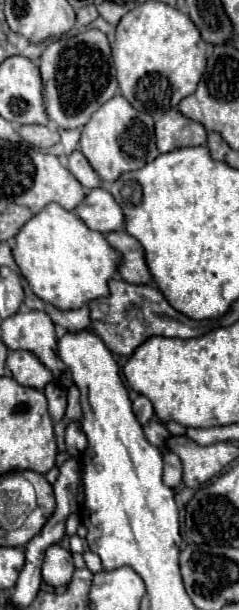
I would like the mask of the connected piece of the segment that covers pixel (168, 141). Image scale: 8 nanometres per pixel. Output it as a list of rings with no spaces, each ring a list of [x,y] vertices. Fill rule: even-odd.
[[[178,109],[166,111],[156,121],[156,145],[160,153],[168,153],[180,147],[198,147],[208,139],[206,129],[184,117]]]

